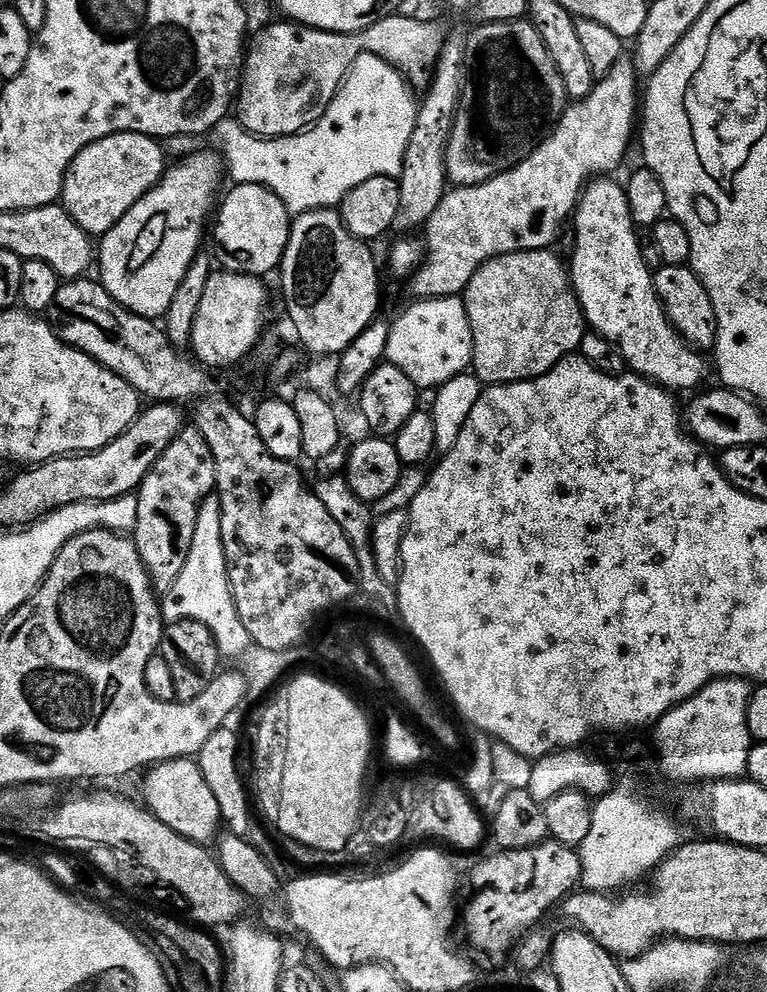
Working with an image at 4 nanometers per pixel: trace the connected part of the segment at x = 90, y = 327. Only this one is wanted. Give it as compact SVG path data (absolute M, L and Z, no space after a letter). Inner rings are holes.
M81 278L61 283L57 294L55 307L60 308L60 320L64 323L62 339L80 352L93 356L104 368L118 374L130 387L135 388L141 397L152 402L181 402L180 400L195 401L197 397L208 395L209 385L200 384L196 388L196 368L198 364L191 355L183 356L181 349L172 342L167 332L155 319L137 316L128 308L124 308L111 296L103 283L92 281L92 278Z

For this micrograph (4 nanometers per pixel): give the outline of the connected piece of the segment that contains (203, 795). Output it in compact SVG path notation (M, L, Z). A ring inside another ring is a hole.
M195 759L168 760L155 765L145 776L142 800L149 812L195 844L208 846L217 839L216 831L222 825L218 798L214 798L214 790Z

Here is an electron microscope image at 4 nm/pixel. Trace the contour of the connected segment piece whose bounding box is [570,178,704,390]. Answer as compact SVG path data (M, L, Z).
M600 178L594 183L591 183L583 198L578 205L578 211L574 216L574 224L576 220L576 253L573 254L572 260L570 256L570 271L572 273L572 284L576 287L576 296L580 299L580 305L584 307L584 318L589 325L592 324L597 333L603 336L608 341L609 345L620 347L620 352L626 359L632 363L631 371L637 376L643 376L646 380L651 380L665 389L673 390L672 388L696 388L699 389L700 383L704 380L704 360L699 356L697 349L691 343L686 342L685 337L681 335L675 324L672 323L662 301L660 293L656 291L656 282L654 279L653 269L648 269L648 264L644 261L644 252L640 249L640 240L636 237L638 225L632 219L632 211L630 210L630 202L628 194L623 183L615 184L612 178Z

